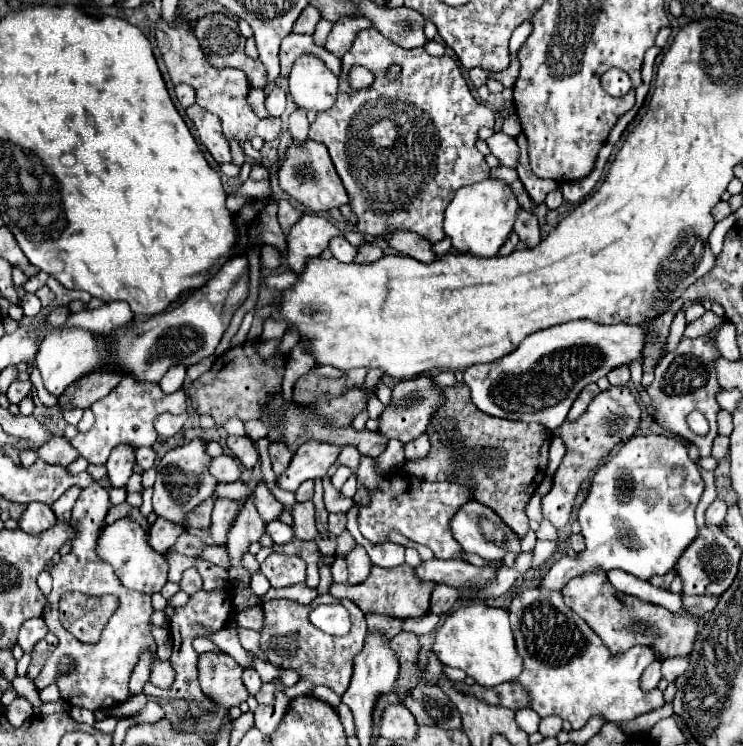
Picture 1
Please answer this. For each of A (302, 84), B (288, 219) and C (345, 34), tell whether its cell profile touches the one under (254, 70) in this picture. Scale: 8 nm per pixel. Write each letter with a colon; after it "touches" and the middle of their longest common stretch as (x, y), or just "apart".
A: apart
B: apart
C: apart

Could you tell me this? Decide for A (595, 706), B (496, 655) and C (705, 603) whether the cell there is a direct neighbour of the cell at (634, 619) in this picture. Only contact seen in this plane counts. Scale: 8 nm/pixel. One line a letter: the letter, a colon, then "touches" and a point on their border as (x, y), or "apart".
A: touches (599, 635)
B: apart
C: touches (691, 614)

